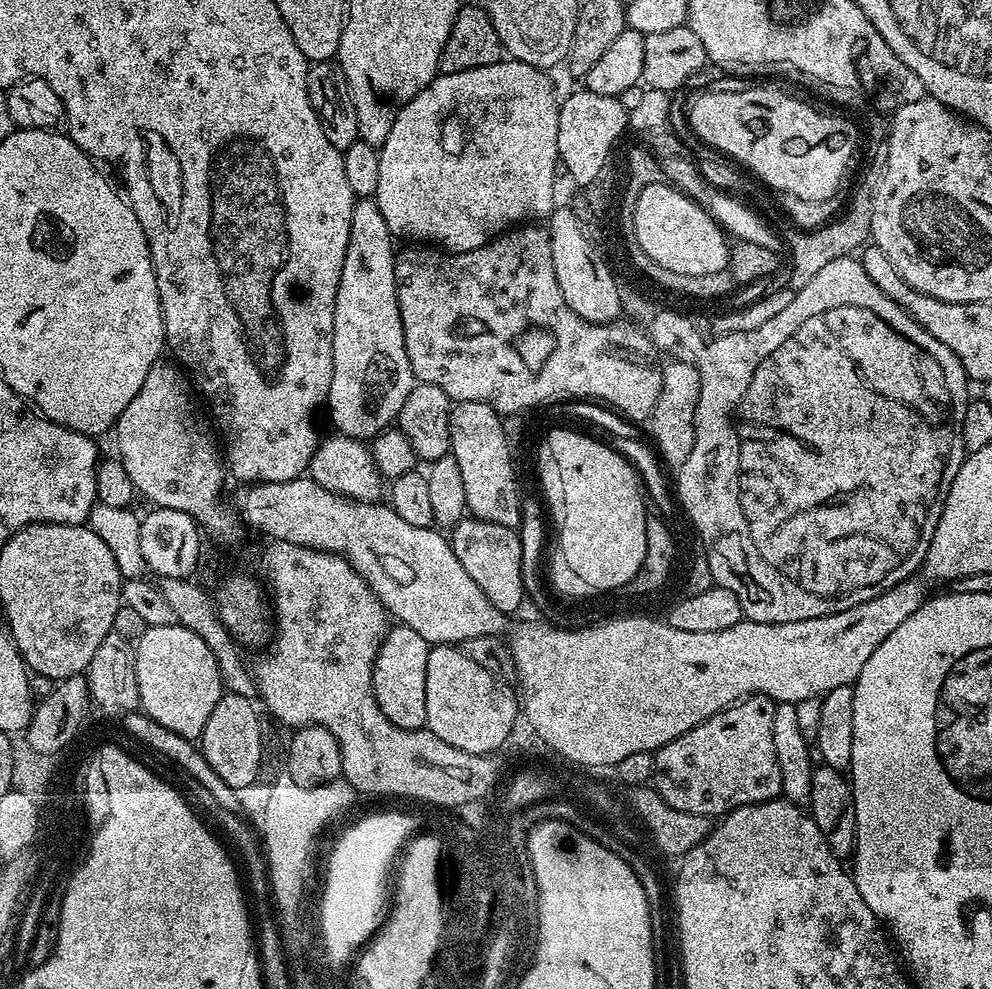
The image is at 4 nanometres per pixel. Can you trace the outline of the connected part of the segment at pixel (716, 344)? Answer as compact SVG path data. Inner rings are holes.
M855 255L843 256L830 262L830 266L822 266L822 270L818 270L818 274L814 274L814 278L810 278L810 282L806 282L806 286L793 291L790 303L783 308L778 316L770 318L770 322L762 322L762 326L758 326L754 330L716 334L716 337L700 352L698 371L700 393L696 399L696 413L694 414L694 450L690 450L690 458L686 458L686 462L682 462L682 466L675 473L674 492L679 503L681 505L684 503L685 514L692 519L698 540L704 544L705 554L709 558L710 574L713 575L713 585L717 588L730 590L734 594L734 598L738 598L744 611L744 619L763 624L777 624L778 622L802 622L806 618L822 618L831 612L850 610L850 606L854 606L858 602L878 598L878 594L890 590L898 582L919 573L920 565L926 558L926 550L930 550L930 538L934 538L938 518L942 518L946 494L950 494L950 486L966 455L962 442L962 414L966 414L966 406L970 399L970 393L968 393L970 381L967 374L964 373L964 367L958 362L954 350L950 350L950 346L942 346L942 342L938 342L938 338L934 338L934 334L927 332L905 308L901 308L889 296L882 294L882 290L878 290L878 286L870 278L870 274L866 274L863 263ZM830 298L832 298L832 340L830 340Z

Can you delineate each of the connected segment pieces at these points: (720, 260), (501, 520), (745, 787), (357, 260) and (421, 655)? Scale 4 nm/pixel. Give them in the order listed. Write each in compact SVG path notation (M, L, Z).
M671 184L646 186L638 196L633 216L637 249L648 254L654 262L664 266L666 270L674 270L675 273L682 275L706 275L727 269L730 244L720 225L710 219L692 199L679 192L677 188L673 188Z
M459 401L450 414L450 442L450 455L462 469L468 512L477 520L519 529L522 495L516 481L516 468L512 465L514 448L507 442L501 413L486 406L486 402Z
M745 696L657 748L656 771L651 779L656 793L674 806L674 810L713 818L723 817L747 804L777 799L783 788L771 734L775 708L769 696Z
M360 198L352 207L350 218L350 242L346 246L346 262L342 262L342 278L338 282L338 294L334 306L334 334L332 335L332 377L328 391L326 413L341 436L355 440L371 441L378 433L393 427L402 410L402 402L414 387L410 358L406 354L404 323L396 293L397 249L392 248L394 237L386 226L386 218L378 210L375 199Z
M403 626L389 627L387 636L380 642L380 649L376 661L372 664L372 689L376 695L378 706L394 726L414 730L424 728L428 723L426 718L426 658L428 657L429 644L418 630L410 630Z

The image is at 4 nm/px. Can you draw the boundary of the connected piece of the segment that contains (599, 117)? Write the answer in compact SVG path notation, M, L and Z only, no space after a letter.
M579 90L573 96L563 97L558 114L559 163L572 175L576 184L595 185L600 180L598 170L609 159L616 139L628 128L628 112L615 96L594 94Z

